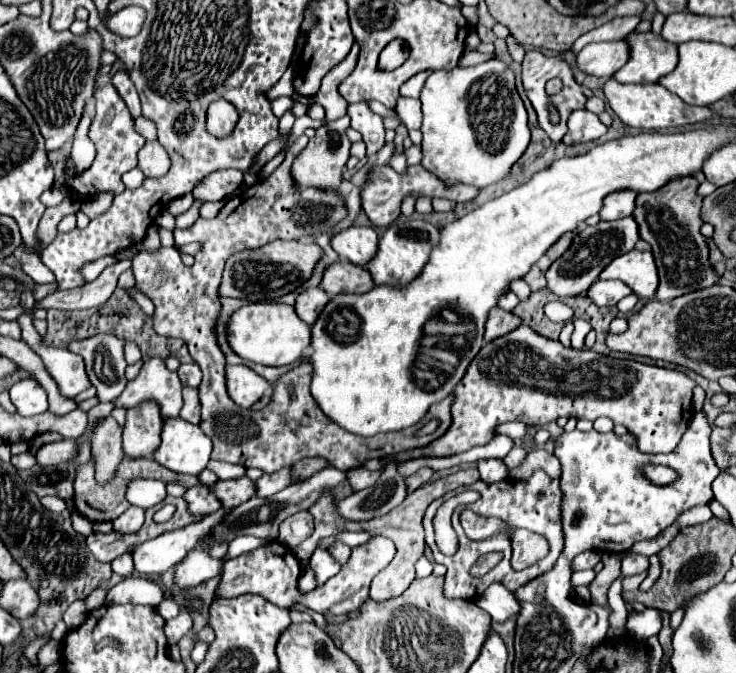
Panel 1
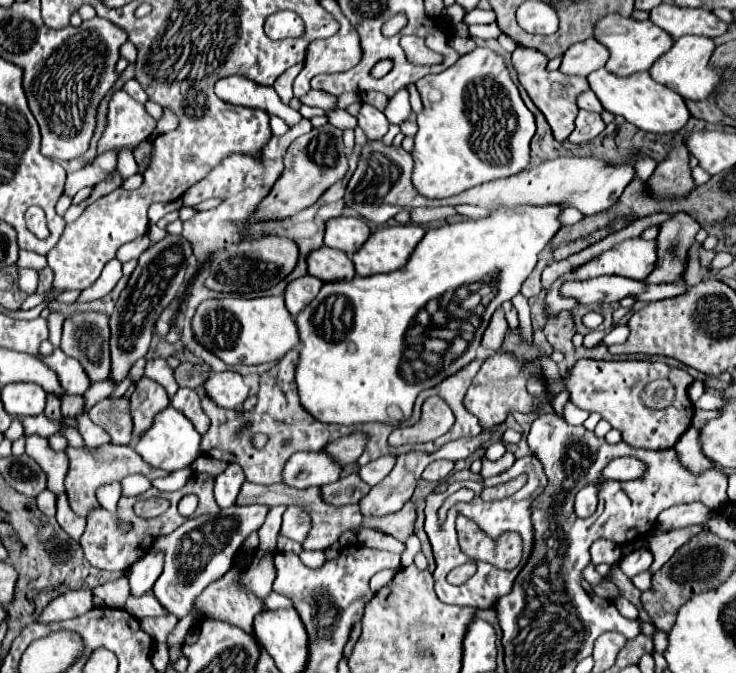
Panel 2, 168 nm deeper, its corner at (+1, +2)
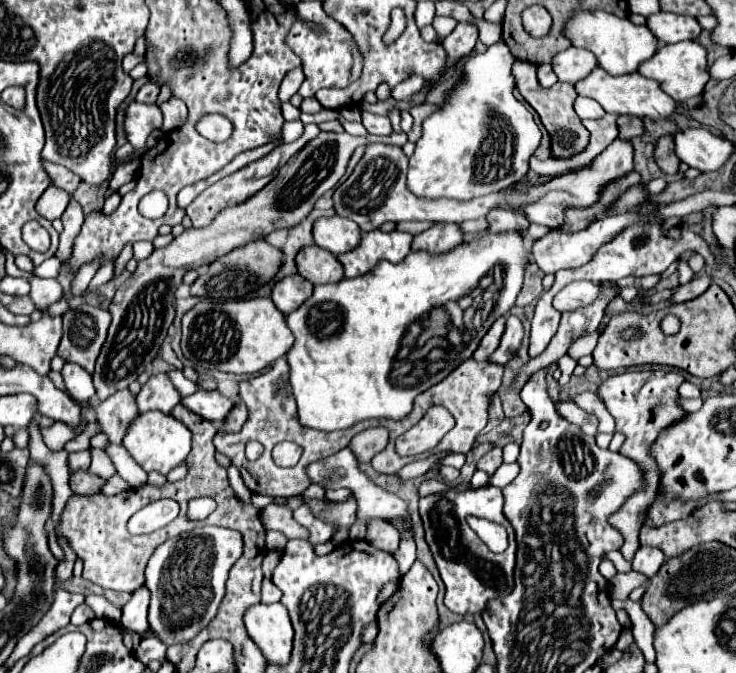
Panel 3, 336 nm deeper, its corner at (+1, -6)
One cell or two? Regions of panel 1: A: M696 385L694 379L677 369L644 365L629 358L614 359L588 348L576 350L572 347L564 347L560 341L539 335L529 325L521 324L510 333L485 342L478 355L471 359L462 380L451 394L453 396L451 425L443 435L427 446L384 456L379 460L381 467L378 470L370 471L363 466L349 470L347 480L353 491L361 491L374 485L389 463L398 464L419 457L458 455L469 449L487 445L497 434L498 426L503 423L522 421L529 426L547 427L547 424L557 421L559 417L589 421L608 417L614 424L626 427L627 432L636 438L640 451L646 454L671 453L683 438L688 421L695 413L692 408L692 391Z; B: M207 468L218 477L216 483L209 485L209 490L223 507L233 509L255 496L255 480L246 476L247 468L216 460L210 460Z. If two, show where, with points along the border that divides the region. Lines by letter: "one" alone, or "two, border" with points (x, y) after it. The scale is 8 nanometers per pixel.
A: one
B: two, border (245, 476), (231, 478), (218, 479)

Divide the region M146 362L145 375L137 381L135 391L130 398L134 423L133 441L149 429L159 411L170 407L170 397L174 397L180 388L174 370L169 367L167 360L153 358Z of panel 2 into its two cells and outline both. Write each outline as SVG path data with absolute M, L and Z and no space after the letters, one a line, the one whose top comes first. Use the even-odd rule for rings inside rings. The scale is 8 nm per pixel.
M153 358L146 362L144 376L149 377L152 381L158 381L167 390L169 397L174 397L180 386L175 379L174 370L167 364L167 360Z
M142 376L137 381L135 391L130 398L131 416L133 418L132 440L136 440L153 424L155 415L170 407L167 390L158 381Z

